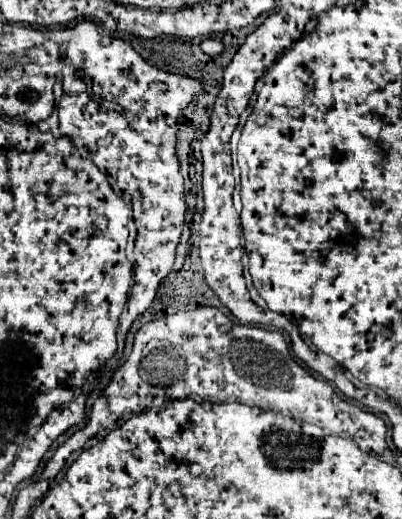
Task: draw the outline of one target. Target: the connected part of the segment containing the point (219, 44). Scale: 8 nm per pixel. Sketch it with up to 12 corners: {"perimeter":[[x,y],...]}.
{"perimeter":[[203,39],[201,49],[207,55],[219,55],[225,45],[221,39]]}

